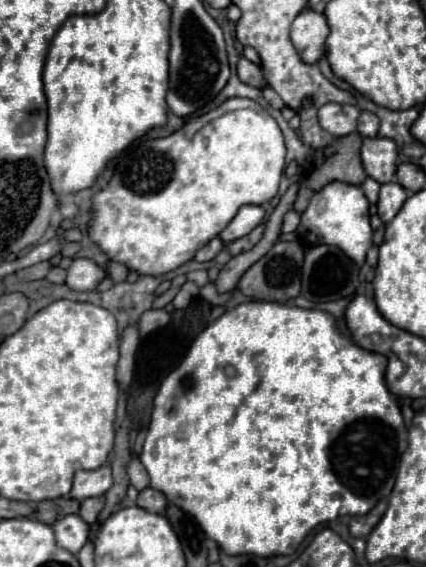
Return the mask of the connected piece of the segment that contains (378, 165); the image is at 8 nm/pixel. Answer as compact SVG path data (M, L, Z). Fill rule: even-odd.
M366 138L362 144L362 164L376 182L392 182L398 168L398 148L390 138Z

